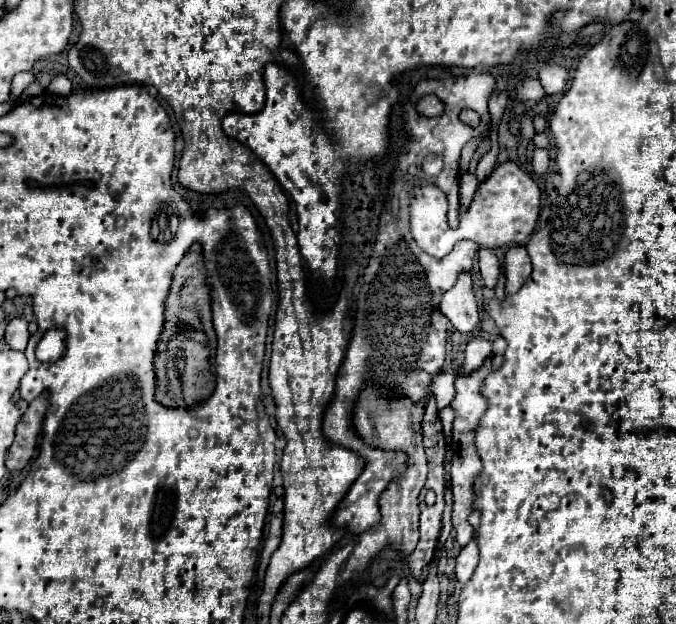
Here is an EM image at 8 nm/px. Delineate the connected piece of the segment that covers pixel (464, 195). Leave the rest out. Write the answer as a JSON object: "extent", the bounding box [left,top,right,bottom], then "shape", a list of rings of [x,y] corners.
{"extent":[461,173,479,209],"shape":[[[463,173],[461,175],[461,209],[469,207],[469,201],[473,201],[473,193],[477,191],[479,179],[473,173]]]}

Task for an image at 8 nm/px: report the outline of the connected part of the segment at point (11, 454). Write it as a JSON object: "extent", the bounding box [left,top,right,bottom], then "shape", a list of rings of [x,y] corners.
{"extent":[5,393,49,471],"shape":[[[45,393],[39,395],[35,401],[29,403],[29,409],[21,417],[17,431],[15,431],[15,441],[9,447],[7,457],[5,457],[9,471],[21,471],[33,457],[35,445],[37,445],[37,435],[41,431],[41,421],[43,421],[45,409],[49,405],[47,399],[49,397]]]}

